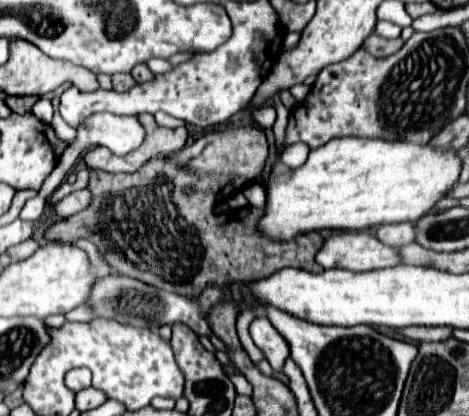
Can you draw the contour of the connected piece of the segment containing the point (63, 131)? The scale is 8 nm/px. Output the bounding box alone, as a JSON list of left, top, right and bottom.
[52,96,76,142]

